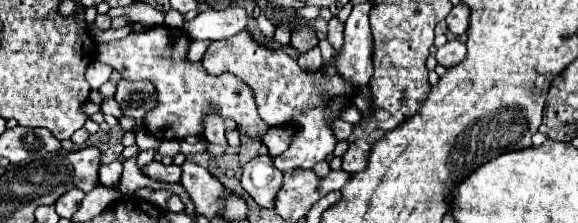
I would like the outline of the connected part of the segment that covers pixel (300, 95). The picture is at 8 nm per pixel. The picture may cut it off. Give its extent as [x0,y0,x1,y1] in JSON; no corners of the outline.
[202,17,354,173]

